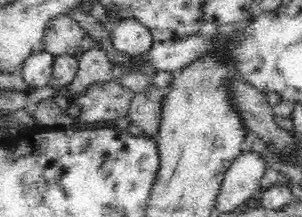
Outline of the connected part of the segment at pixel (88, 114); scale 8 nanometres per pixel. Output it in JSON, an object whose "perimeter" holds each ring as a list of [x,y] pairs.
{"perimeter":[[[115,80],[92,84],[73,103],[81,108],[81,123],[115,121],[129,117],[133,98],[134,92]]]}

